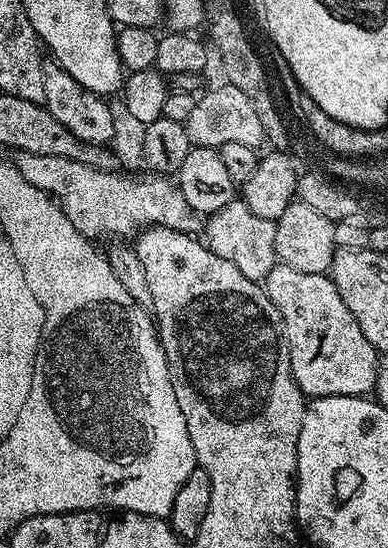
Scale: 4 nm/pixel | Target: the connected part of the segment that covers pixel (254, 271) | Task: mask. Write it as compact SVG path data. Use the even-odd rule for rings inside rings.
M241 200L229 202L224 208L220 208L214 214L209 215L204 222L206 235L204 241L220 260L228 260L248 276L248 280L261 283L268 276L268 272L274 265L278 253L276 252L276 232L274 222L264 216L256 216L252 208Z

